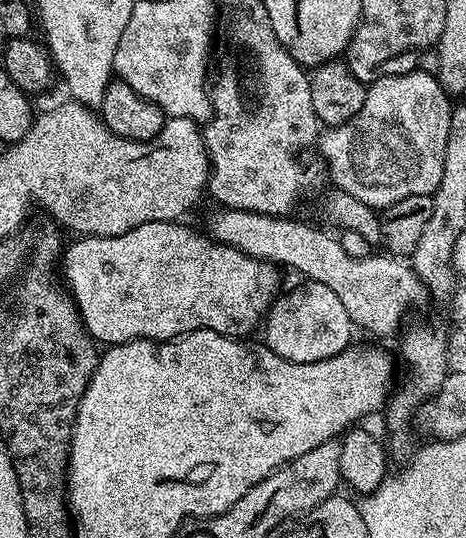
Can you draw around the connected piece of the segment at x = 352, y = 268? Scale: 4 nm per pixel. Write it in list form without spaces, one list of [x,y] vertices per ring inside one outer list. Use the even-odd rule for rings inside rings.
[[[218,208],[207,220],[204,230],[215,242],[223,242],[265,262],[291,266],[303,274],[303,279],[332,288],[340,304],[344,304],[351,323],[357,329],[359,326],[372,334],[397,335],[402,317],[428,294],[426,285],[418,279],[409,261],[389,252],[371,252],[364,258],[357,258],[344,252],[337,237],[329,238],[324,231],[306,222],[297,222],[294,216],[253,214],[247,210]]]

